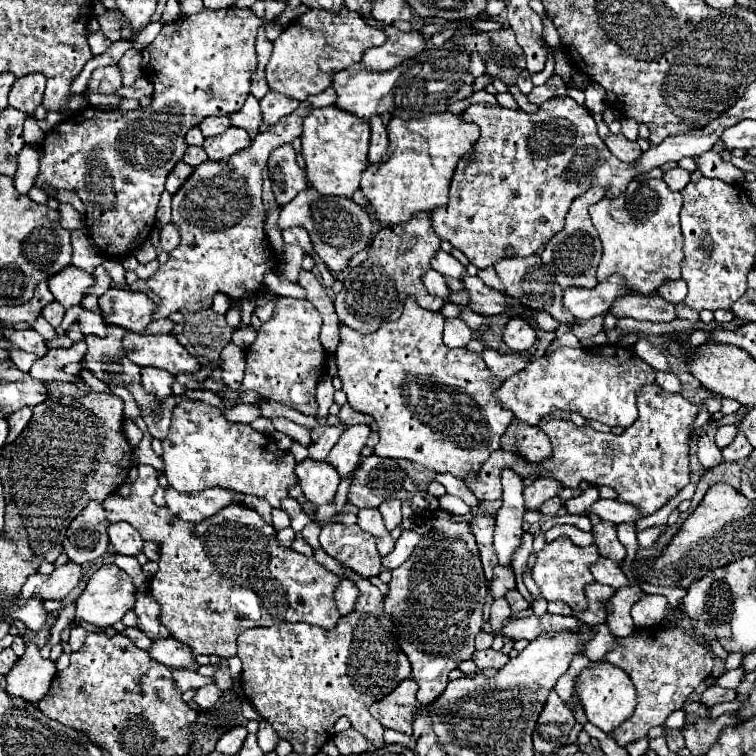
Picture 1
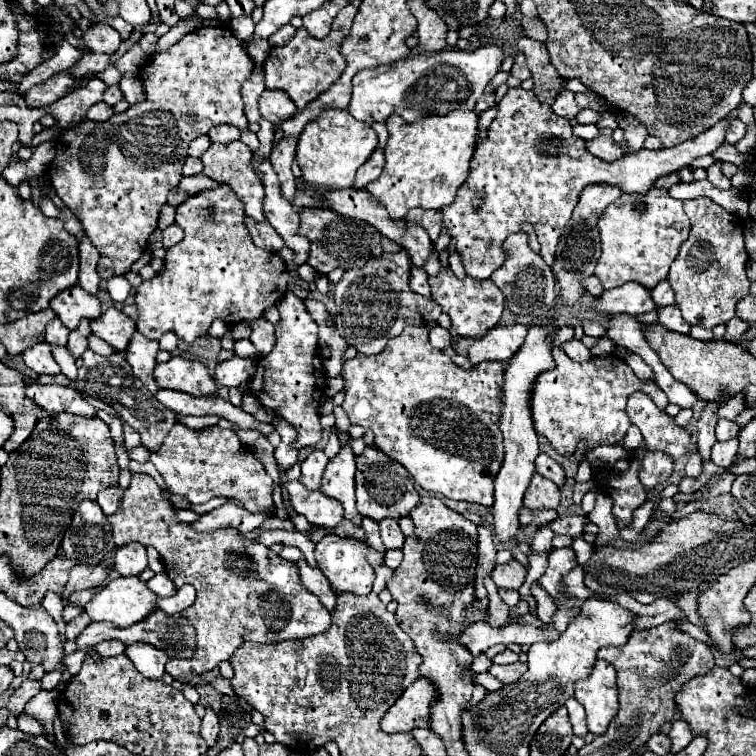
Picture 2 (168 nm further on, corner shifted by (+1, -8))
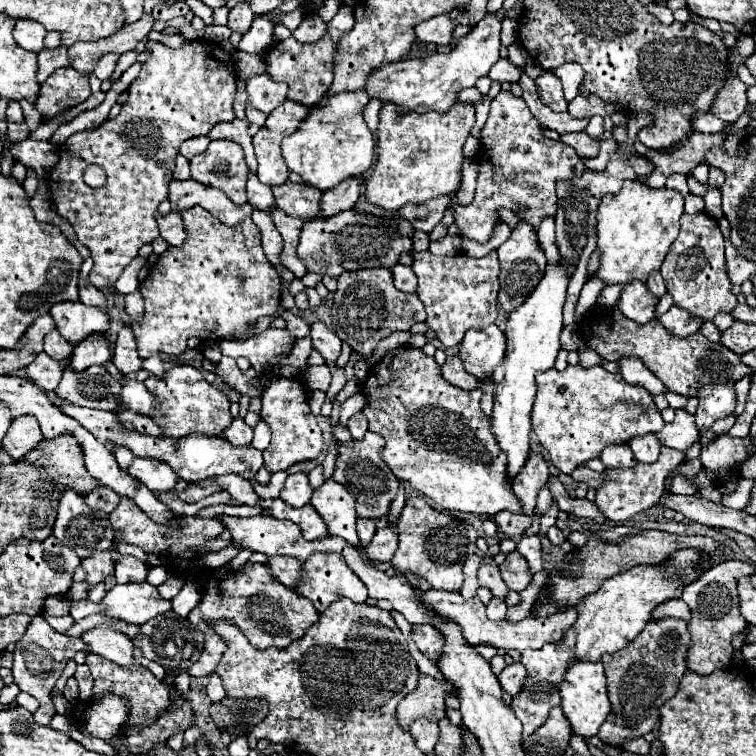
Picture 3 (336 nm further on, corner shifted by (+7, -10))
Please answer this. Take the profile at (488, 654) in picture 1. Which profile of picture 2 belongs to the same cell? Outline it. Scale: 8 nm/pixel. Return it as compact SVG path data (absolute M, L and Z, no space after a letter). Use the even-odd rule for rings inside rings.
M521 661L513 663L513 665L491 665L491 669L489 669L489 673L491 673L493 677L497 677L497 679L499 679L501 683L505 683L505 685L519 681L519 677L521 677L525 671L527 671L527 663L521 663Z

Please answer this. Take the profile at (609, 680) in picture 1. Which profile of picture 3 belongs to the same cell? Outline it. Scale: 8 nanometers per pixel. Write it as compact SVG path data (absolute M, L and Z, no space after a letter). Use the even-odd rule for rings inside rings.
M575 661L567 671L565 681L559 687L559 693L561 693L561 709L563 709L565 717L569 719L573 731L581 737L597 735L599 727L603 725L607 715L611 713L611 703L607 699L607 683L605 683L603 665L599 661L597 663Z

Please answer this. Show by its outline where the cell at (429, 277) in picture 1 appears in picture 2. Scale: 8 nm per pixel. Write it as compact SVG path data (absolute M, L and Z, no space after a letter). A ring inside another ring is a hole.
M411 267L411 277L409 277L409 285L411 285L411 291L423 295L423 297L429 297L429 283L427 283L427 273L419 267Z

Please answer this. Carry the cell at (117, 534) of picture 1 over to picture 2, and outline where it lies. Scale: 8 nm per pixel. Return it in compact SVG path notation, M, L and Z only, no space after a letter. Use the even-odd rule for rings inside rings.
M139 543L125 545L115 551L115 569L123 577L137 577L147 569L147 553Z

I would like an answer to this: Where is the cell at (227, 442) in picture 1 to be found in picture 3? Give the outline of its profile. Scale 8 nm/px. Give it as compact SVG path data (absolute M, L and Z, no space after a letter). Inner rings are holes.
M135 457L127 471L157 493L173 491L179 481L179 475L167 463L149 457Z

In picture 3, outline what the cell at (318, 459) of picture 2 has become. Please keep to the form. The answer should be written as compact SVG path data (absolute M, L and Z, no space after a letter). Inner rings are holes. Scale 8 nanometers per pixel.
M297 471L297 473L287 477L285 489L281 491L281 499L285 503L291 503L293 507L303 507L303 505L307 505L311 501L311 493L313 493L313 489L309 485L307 473Z

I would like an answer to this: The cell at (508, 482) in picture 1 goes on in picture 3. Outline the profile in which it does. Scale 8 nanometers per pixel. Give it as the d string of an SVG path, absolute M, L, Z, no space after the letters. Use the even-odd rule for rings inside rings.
M561 261L561 267L549 265L541 283L535 287L533 295L525 299L517 311L509 315L507 321L507 351L501 365L493 371L493 415L491 415L491 431L501 447L501 451L507 455L507 479L513 481L517 473L523 469L523 465L529 459L531 445L529 445L529 433L531 433L531 407L535 401L535 375L539 371L549 371L555 365L555 357L561 349L559 333L563 329L561 323L561 307L565 303L565 291L569 283L569 275L575 271L575 263Z

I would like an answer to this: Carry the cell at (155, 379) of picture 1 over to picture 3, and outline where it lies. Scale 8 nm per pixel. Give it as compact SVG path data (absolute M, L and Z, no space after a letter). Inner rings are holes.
M123 327L119 331L119 337L115 341L115 349L113 349L113 359L111 361L117 365L117 369L123 375L129 375L129 373L141 369L143 359L137 353L135 335L133 335L133 331L129 327Z

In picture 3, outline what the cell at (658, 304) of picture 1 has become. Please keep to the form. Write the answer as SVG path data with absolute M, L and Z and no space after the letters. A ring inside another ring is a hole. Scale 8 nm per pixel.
M675 305L667 313L663 313L659 317L659 321L671 335L677 335L677 337L689 337L689 335L697 333L697 329L701 327L689 313L681 311Z

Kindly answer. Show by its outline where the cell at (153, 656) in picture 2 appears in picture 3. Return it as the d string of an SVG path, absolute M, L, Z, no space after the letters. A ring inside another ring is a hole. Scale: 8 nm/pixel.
M97 627L93 631L87 631L83 639L89 643L89 651L95 655L101 655L123 667L129 667L135 663L133 643L129 643L129 637L119 631Z

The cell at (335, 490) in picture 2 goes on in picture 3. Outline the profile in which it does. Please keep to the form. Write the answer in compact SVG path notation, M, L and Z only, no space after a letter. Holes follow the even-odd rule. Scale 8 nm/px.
M333 477L325 479L323 485L313 491L311 505L325 519L329 527L329 535L343 537L351 545L359 547L359 539L355 531L355 521L357 521L355 499L341 483L337 483Z

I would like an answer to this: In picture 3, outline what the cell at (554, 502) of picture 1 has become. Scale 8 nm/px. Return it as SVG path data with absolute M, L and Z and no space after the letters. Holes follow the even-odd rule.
M501 511L495 517L495 523L507 537L519 537L525 533L525 529L531 525L533 517L527 517L523 513L511 513L511 511Z

